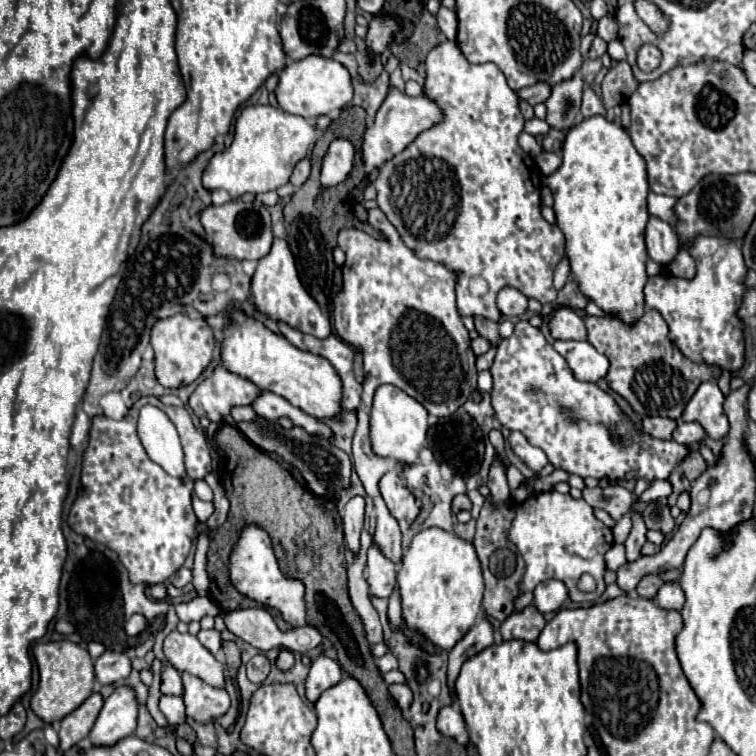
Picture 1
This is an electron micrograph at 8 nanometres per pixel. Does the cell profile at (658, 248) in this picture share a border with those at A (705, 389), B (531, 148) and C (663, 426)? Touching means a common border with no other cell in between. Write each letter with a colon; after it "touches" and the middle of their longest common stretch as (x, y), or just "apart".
A: apart
B: apart
C: apart

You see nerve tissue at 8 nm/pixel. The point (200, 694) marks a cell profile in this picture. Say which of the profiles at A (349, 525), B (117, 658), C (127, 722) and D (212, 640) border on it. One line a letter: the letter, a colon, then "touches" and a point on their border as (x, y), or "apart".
A: apart
B: apart
C: apart
D: apart

